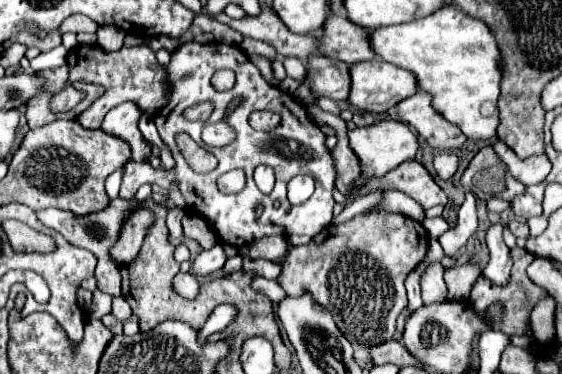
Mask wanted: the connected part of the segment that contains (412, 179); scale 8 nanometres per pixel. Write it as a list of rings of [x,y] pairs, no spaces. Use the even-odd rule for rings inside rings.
[[[416,160],[402,162],[402,166],[390,170],[384,178],[372,178],[362,190],[358,190],[358,196],[370,194],[374,190],[390,190],[390,188],[408,194],[424,210],[438,204],[442,206],[446,204],[446,194],[442,192],[442,188],[432,180],[428,170]]]

